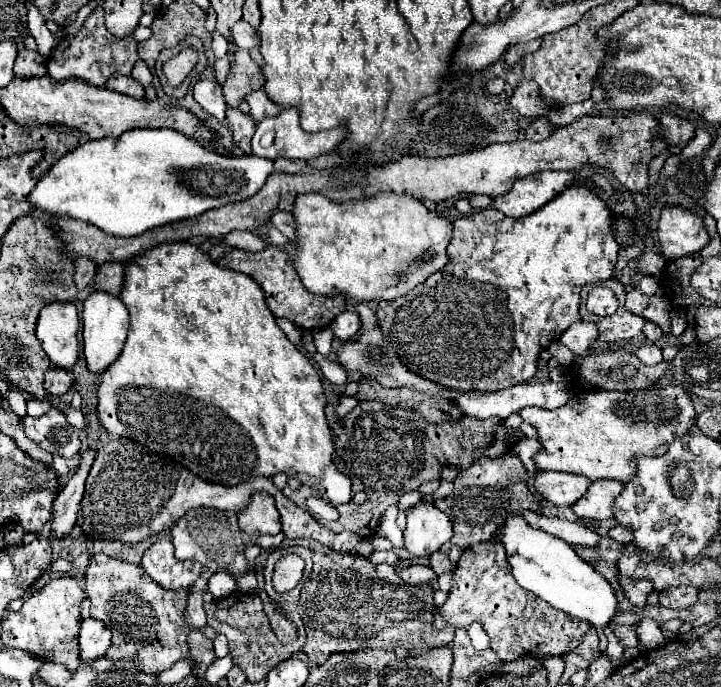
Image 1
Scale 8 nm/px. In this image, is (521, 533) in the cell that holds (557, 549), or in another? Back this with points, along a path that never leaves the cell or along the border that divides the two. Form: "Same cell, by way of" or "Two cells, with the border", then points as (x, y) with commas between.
Same cell, by way of (536, 550)

